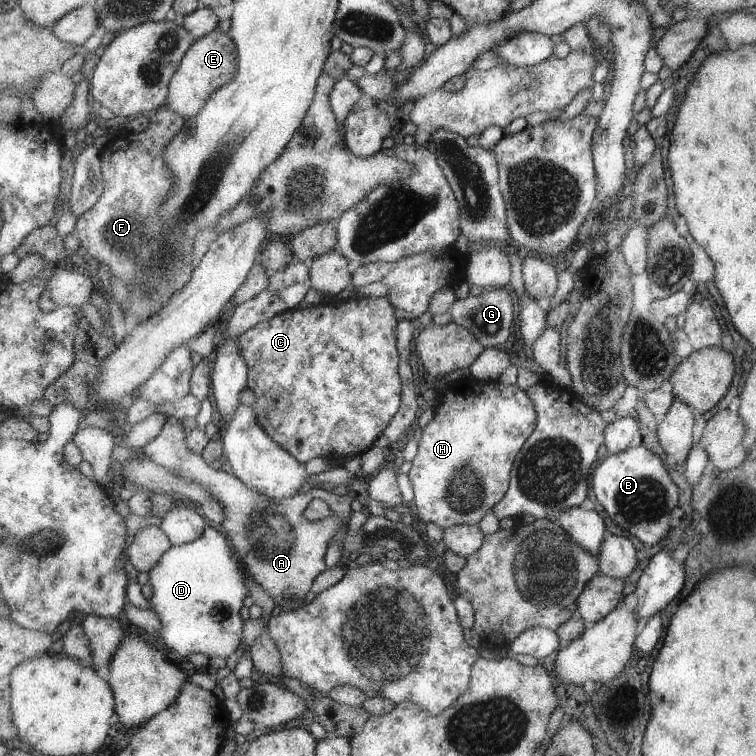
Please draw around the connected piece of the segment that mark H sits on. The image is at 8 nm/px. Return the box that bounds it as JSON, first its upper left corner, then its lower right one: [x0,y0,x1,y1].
[408,373,537,532]

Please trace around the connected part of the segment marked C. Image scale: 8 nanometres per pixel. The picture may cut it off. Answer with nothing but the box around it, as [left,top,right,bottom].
[239,297,404,465]

